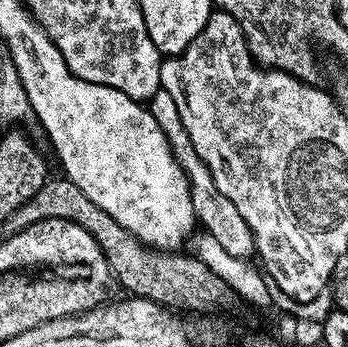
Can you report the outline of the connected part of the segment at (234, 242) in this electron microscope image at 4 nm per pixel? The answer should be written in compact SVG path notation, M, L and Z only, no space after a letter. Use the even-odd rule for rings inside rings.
M162 88L159 89L150 98L149 109L151 115L157 120L157 124L165 132L167 143L171 145L171 151L175 153L176 160L187 174L187 179L191 185L191 199L193 200L198 225L206 233L211 234L230 255L250 259L251 255L247 250L243 250L243 246L255 246L255 241L251 230L243 230L245 220L239 222L241 212L237 212L237 208L233 208L233 206L219 206L219 210L223 210L223 214L215 214L215 210L211 210L211 206L207 206L207 198L215 198L217 184L213 184L213 176L205 164L205 160L201 160L201 156L197 156L197 152L189 140L189 132L185 132L185 124L181 124L181 116L177 112L177 103L173 101L173 96L169 96L169 92L165 92ZM223 222L227 222L227 226L223 226Z

